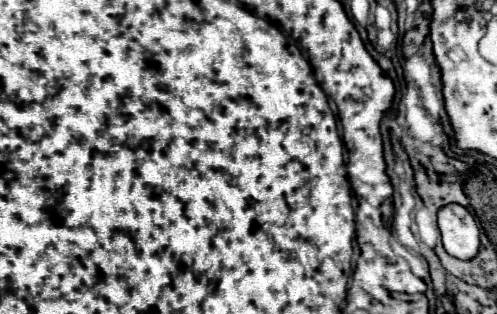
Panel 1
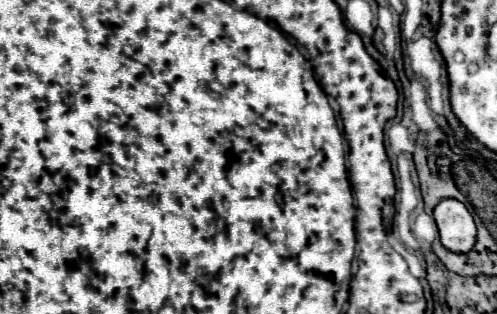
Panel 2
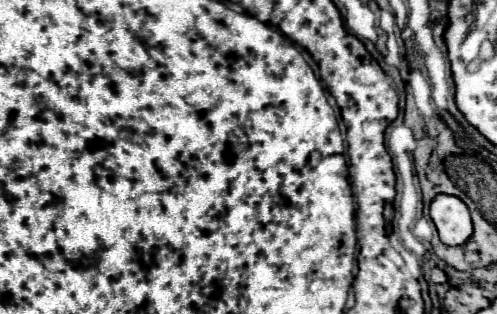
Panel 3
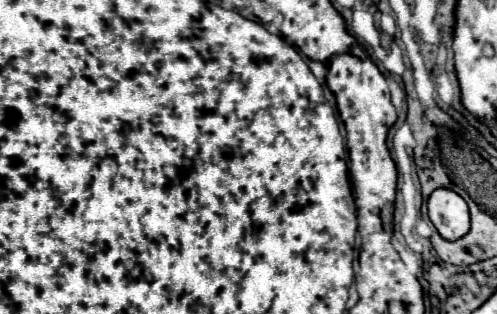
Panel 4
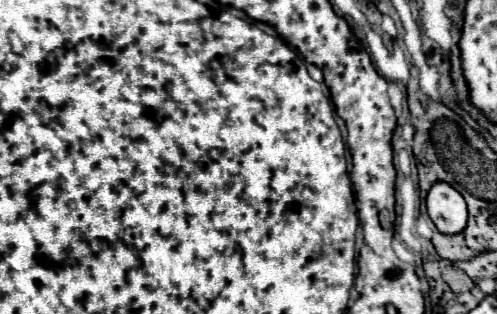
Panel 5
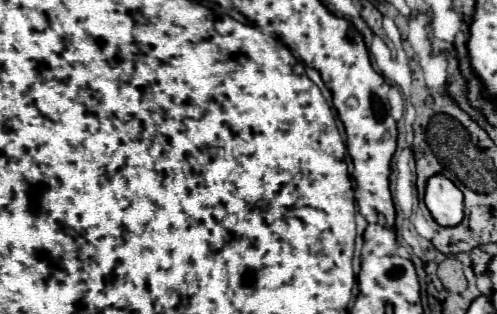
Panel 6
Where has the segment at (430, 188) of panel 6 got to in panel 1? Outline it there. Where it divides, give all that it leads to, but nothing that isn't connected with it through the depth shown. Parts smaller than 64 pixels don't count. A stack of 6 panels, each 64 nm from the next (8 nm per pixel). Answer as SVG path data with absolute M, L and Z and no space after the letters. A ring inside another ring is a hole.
M448 204L438 212L444 250L458 260L472 260L480 248L480 228L474 216L460 204Z

